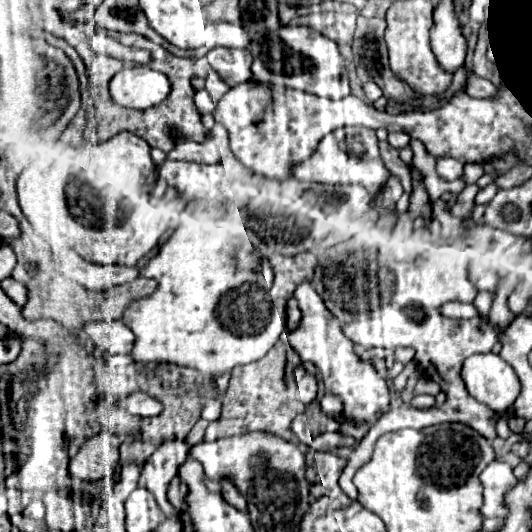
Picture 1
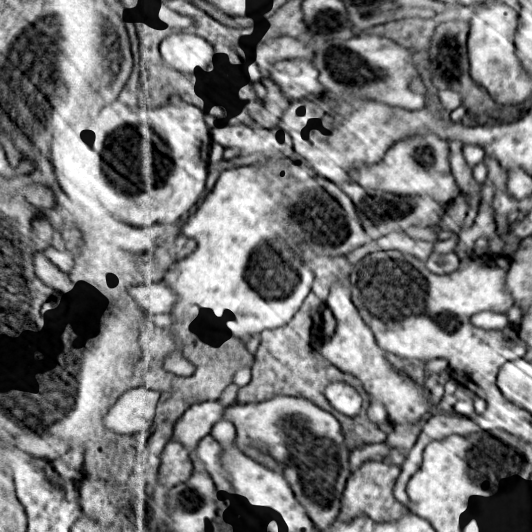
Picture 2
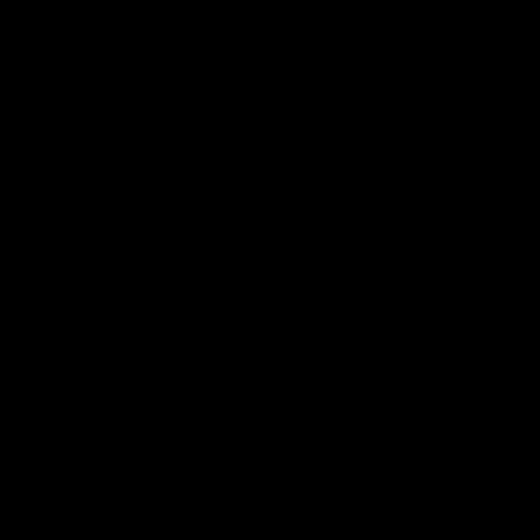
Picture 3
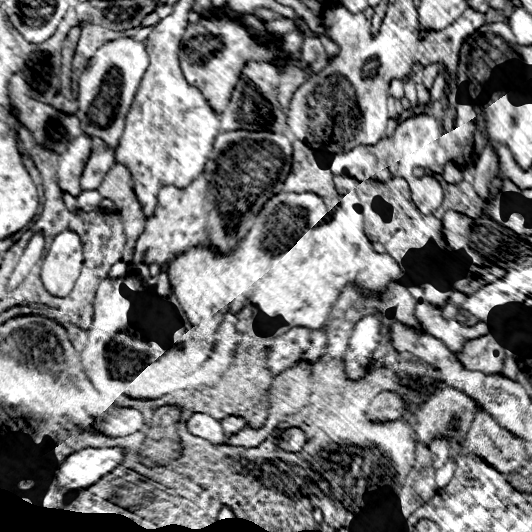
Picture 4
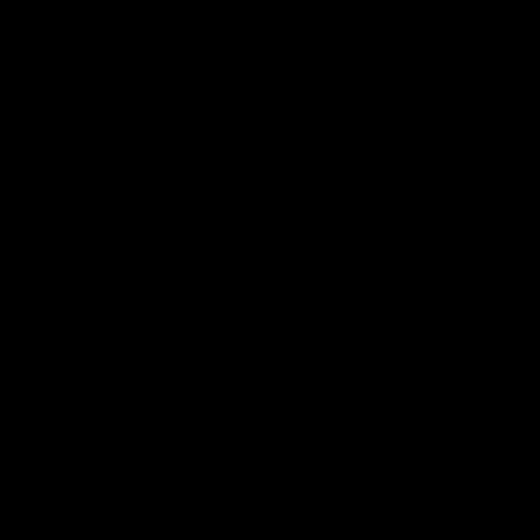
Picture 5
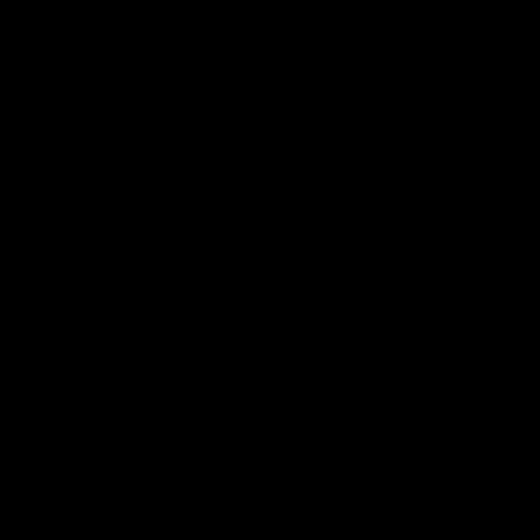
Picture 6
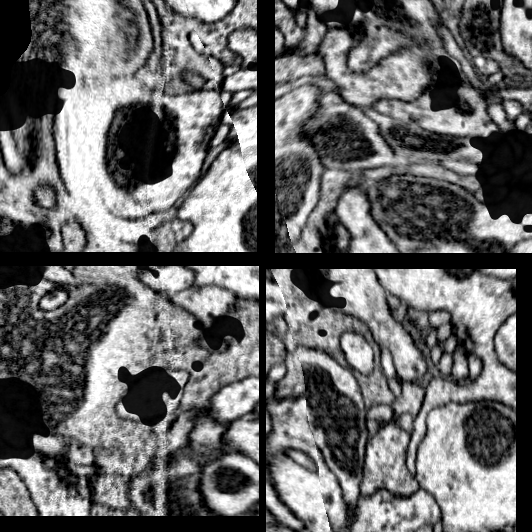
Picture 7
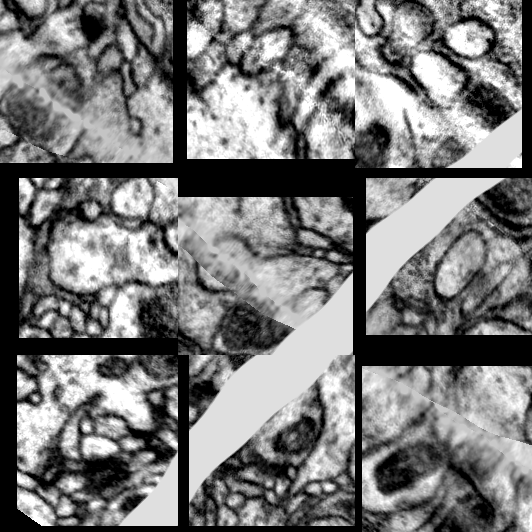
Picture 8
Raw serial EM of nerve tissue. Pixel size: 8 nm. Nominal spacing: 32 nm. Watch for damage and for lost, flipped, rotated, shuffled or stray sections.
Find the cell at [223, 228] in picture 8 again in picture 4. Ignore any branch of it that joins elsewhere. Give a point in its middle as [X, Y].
[304, 254]

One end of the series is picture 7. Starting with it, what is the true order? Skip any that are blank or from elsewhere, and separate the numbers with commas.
7, 2, 1, 4, 8

